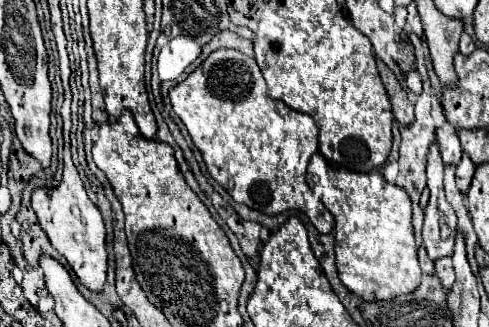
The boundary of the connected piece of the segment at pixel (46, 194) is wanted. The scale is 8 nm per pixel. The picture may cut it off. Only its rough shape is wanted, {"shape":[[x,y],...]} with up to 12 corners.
{"shape":[[65,100],[65,168],[57,188],[35,188],[31,206],[77,280],[101,292],[105,224],[69,152]]}

